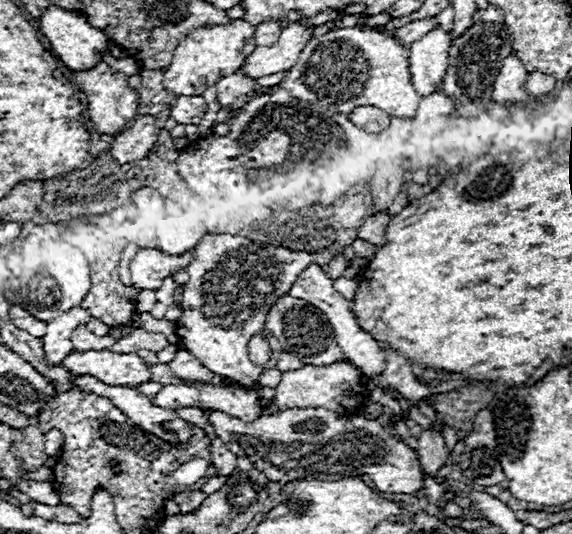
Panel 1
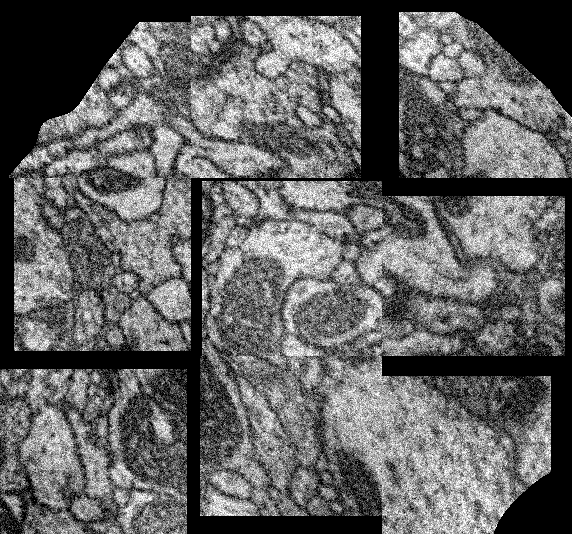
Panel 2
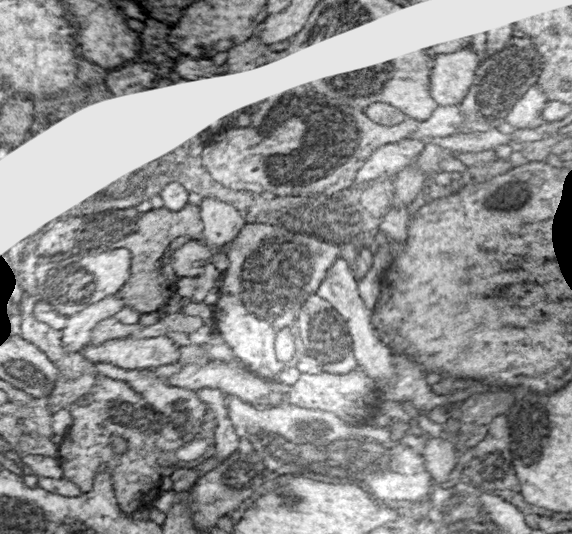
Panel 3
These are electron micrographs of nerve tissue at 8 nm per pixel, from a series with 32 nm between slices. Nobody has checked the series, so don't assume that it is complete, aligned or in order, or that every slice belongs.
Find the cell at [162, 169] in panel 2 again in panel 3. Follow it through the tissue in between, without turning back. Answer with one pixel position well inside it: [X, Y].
[80, 324]

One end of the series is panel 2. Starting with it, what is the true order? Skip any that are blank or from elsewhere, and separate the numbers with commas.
2, 1, 3

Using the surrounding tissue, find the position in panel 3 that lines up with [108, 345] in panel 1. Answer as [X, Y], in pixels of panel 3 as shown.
[135, 332]

